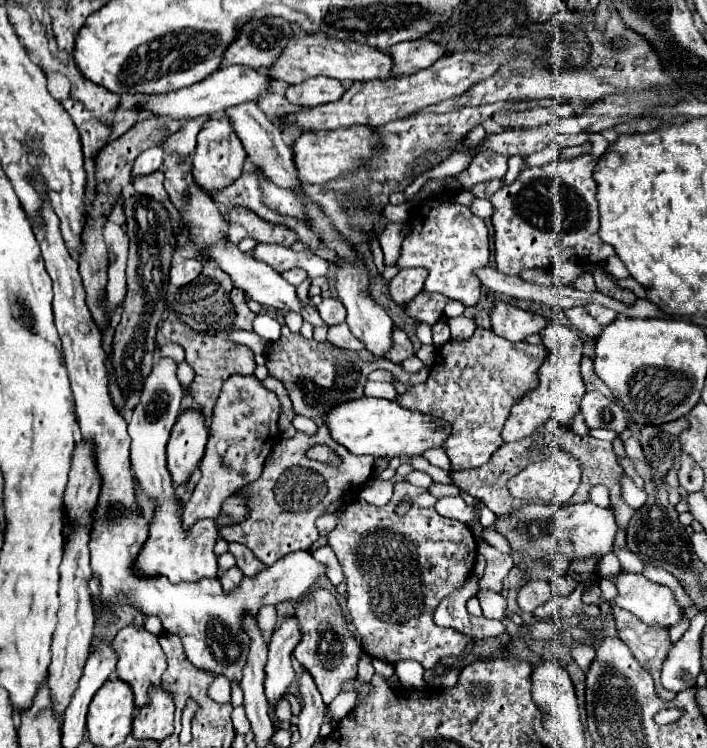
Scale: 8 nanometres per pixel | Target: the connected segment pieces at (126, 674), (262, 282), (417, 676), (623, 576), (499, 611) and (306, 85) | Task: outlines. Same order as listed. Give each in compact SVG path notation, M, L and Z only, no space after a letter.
M126 627L122 629L114 643L112 643L112 649L118 657L118 679L122 679L126 685L130 685L132 693L134 693L134 705L136 709L142 709L150 703L150 697L148 697L148 691L152 687L158 687L160 685L160 677L162 677L162 671L166 669L166 655L162 655L162 647L158 647L158 639L156 635L148 633L146 629L136 629L136 627Z
M186 221L176 223L176 225L172 227L172 235L174 235L174 239L176 239L174 247L176 247L176 251L180 251L180 255L182 255L184 259L214 261L214 263L232 279L234 287L238 287L240 291L244 291L250 299L258 301L260 305L272 307L272 309L280 309L280 311L298 311L298 313L302 311L302 305L300 305L300 301L298 301L298 297L296 297L296 289L294 289L280 273L276 273L270 265L266 265L264 261L254 259L254 257L248 255L248 253L242 253L242 251L238 249L238 245L234 245L234 243L230 243L230 241L214 243L214 245L200 245L200 243L194 239L194 235L192 235L192 231L190 231L190 225L188 225Z
M404 659L404 661L398 661L396 663L396 675L398 675L398 681L404 687L409 689L425 689L426 683L424 683L424 671L422 671L422 665L418 661L412 661L412 659Z
M620 571L610 581L618 591L610 603L634 613L644 623L672 627L684 617L684 609L676 605L674 593L664 585L648 581L644 575Z
M482 591L476 597L480 599L480 605L482 605L486 619L498 619L498 621L506 619L506 599L500 593Z
M310 77L304 83L290 85L286 89L286 99L300 107L316 107L324 103L332 103L344 95L344 85L336 79L326 77Z

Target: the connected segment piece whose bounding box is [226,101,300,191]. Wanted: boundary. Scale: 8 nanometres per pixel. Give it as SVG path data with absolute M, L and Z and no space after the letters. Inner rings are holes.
M256 101L242 103L242 105L236 105L236 107L228 107L226 117L230 119L230 123L234 127L234 133L242 141L242 147L244 147L244 151L248 155L248 161L258 171L262 171L270 181L278 183L280 187L298 191L300 183L298 183L298 179L294 175L294 161L290 159L290 147L282 141L280 129L274 123L268 121L268 117L262 113L262 109L256 105Z

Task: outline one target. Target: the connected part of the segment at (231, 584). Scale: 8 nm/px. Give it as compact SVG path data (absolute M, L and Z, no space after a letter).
M232 567L232 569L228 569L228 571L224 571L222 575L220 575L220 583L222 583L222 589L224 591L232 591L234 587L238 587L238 583L242 581L242 571L238 571L238 567Z

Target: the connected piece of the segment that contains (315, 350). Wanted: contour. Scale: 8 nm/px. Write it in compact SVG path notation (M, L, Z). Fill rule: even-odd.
M282 325L282 337L270 343L266 353L268 373L284 383L294 403L294 411L316 421L320 421L328 407L334 407L334 403L358 399L364 395L368 373L380 369L380 365L374 361L378 361L378 357L366 349L342 351L328 341L318 343L314 339L304 339L300 333L292 333L286 325Z

